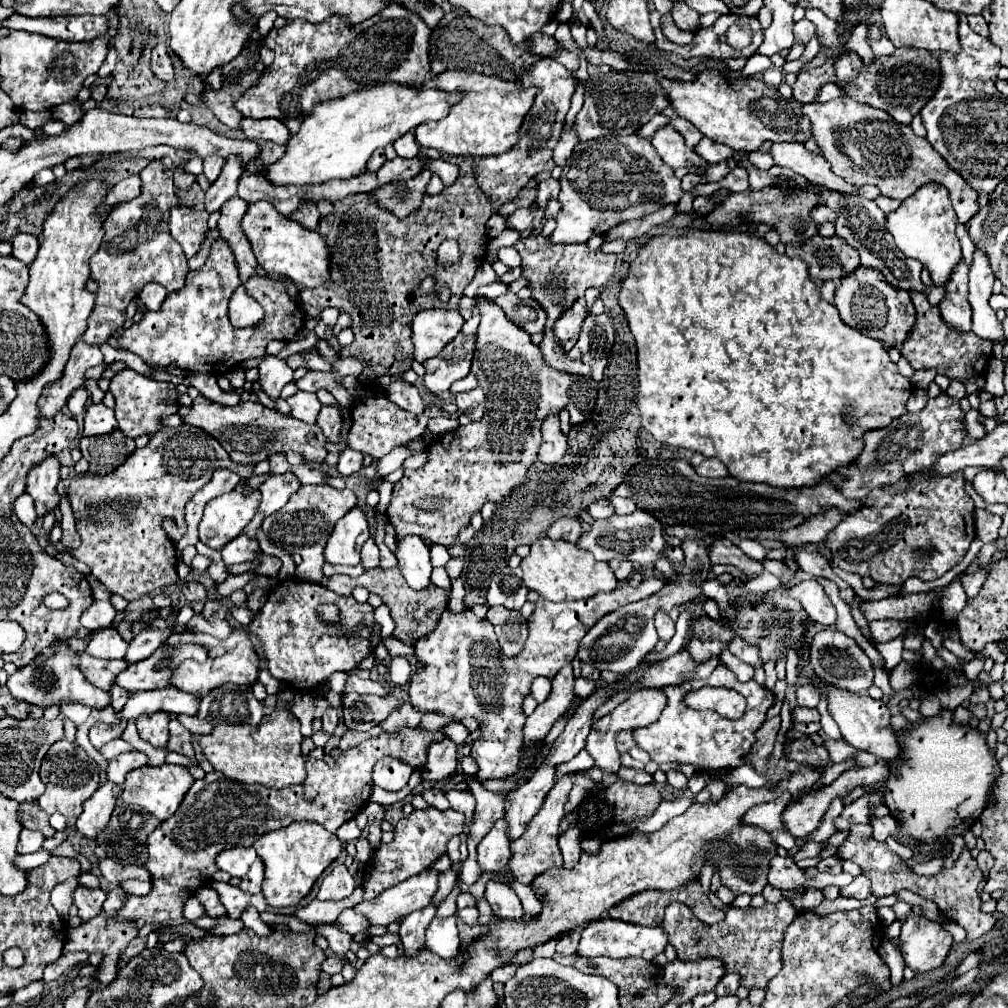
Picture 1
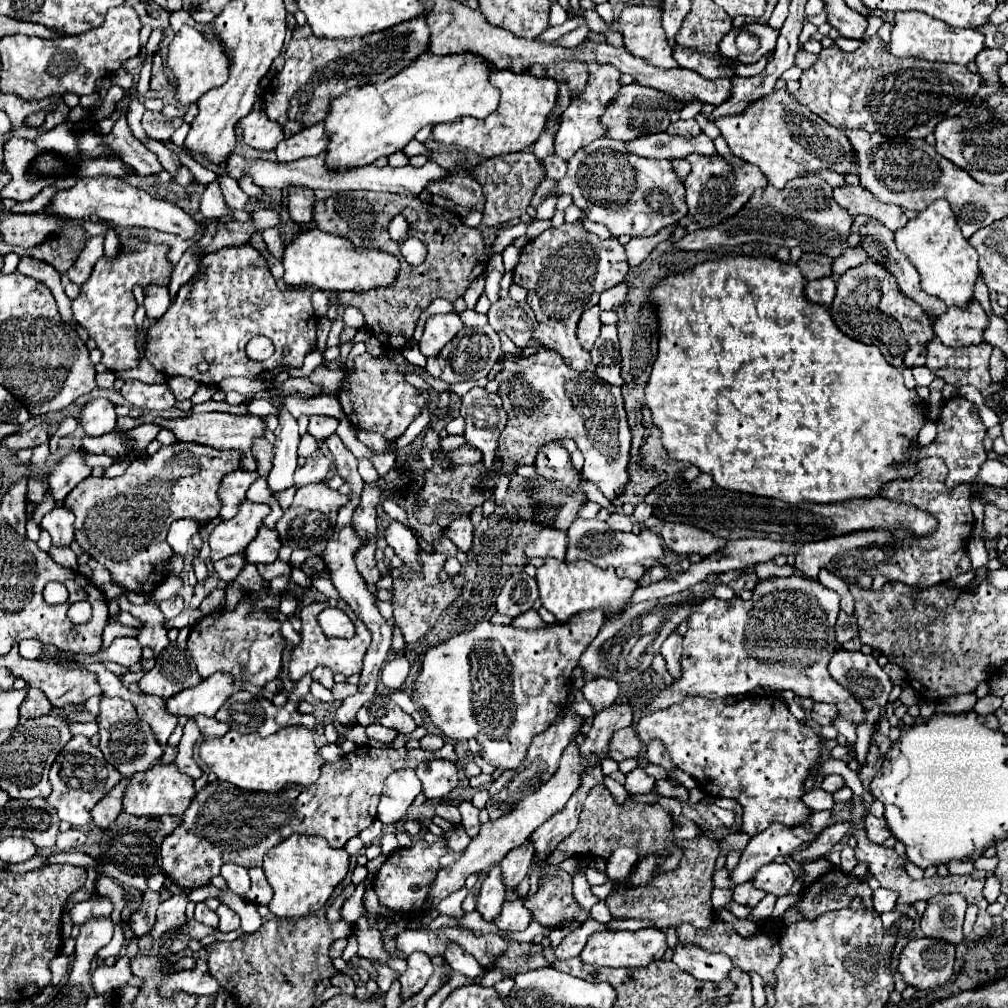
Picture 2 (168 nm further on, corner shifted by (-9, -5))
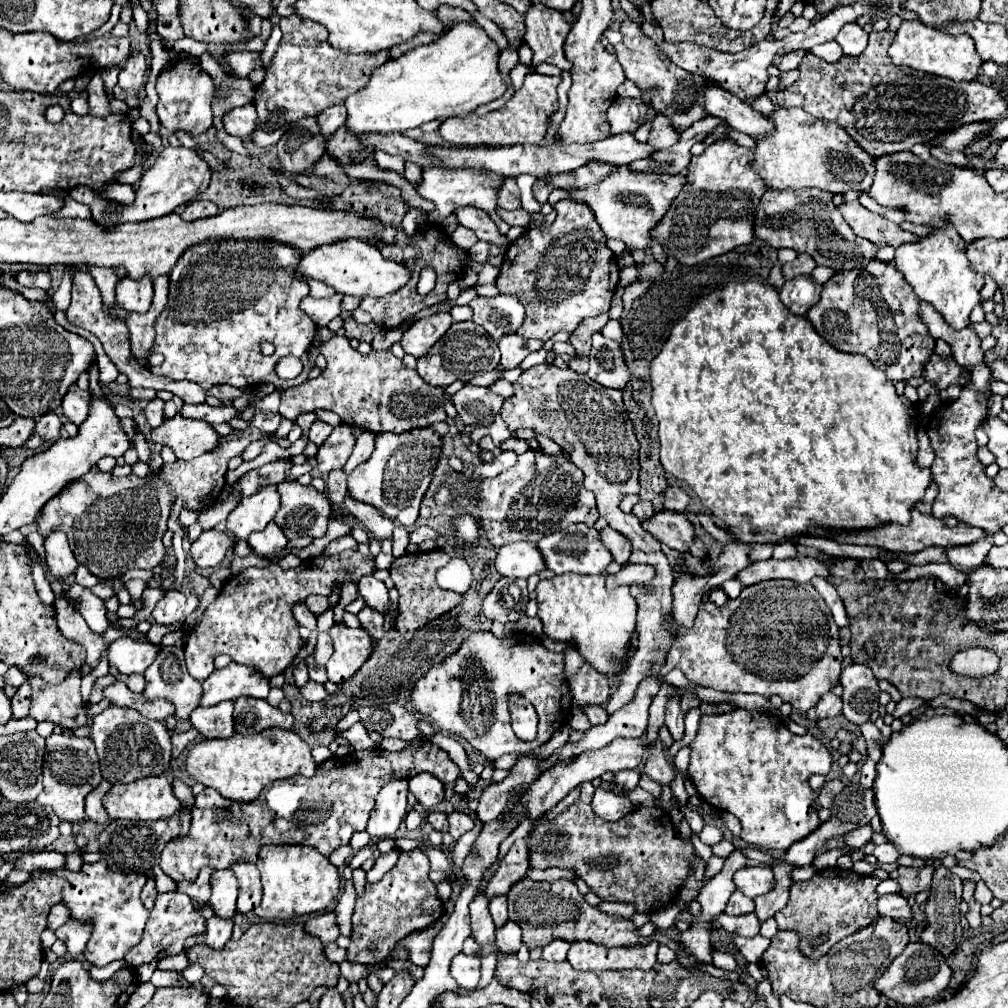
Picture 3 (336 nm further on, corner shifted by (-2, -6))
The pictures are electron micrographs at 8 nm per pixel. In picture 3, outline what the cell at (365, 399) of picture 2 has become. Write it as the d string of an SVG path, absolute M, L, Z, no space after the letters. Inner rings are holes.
M332 336L330 340L320 344L320 350L322 354L326 354L328 362L324 372L318 378L290 388L282 394L282 402L278 408L278 414L282 418L296 420L304 412L330 410L336 412L344 424L374 434L402 434L408 428L432 426L448 418L444 404L446 400L450 400L450 396L446 394L446 390L426 384L416 370L406 368L390 352L370 352L368 356L362 356L350 346L350 340L346 336Z

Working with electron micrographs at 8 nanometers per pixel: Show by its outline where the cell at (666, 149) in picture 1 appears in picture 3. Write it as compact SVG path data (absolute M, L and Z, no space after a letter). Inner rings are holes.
M718 140L704 154L694 156L686 174L688 182L660 224L652 228L650 238L666 246L666 254L684 266L694 266L742 244L750 244L754 240L754 218L760 196L768 190L764 180L752 170L752 158L754 154L734 140Z

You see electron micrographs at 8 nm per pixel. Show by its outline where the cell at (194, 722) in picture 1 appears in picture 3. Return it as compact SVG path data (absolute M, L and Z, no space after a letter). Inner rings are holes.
M220 702L210 708L198 706L190 714L190 722L206 738L230 738L234 734L232 706L234 702Z

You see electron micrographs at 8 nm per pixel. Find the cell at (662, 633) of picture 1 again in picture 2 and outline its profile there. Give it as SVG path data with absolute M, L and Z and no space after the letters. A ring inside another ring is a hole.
M679 633L669 635L665 639L665 643L661 645L661 655L667 661L667 669L673 679L677 679L681 675L681 647L683 647L683 635L679 635Z

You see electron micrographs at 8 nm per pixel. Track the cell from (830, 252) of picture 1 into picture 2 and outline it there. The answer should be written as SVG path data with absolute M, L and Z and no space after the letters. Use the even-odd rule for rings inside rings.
M803 253L801 259L797 261L797 265L803 271L805 279L807 281L813 281L813 279L823 279L823 277L829 277L831 275L833 259L831 257L825 257L825 255Z

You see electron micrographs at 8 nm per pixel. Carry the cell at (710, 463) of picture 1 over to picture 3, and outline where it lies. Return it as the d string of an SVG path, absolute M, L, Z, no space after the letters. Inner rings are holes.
M668 488L664 492L664 502L662 502L662 508L668 510L668 512L684 512L686 506L690 504L690 496L682 490L682 488Z

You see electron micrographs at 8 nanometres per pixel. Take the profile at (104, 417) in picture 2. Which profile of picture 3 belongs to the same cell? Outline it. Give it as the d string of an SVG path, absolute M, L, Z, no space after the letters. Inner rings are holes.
M72 384L68 388L68 394L62 400L64 416L70 422L74 422L76 426L80 426L88 416L88 400L90 400L90 394L86 390L78 388L78 384Z

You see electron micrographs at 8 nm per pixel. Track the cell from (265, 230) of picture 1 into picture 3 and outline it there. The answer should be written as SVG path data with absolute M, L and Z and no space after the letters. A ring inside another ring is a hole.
M348 240L348 244L328 244L324 248L316 248L316 252L308 252L302 256L298 270L304 278L320 280L332 286L338 294L350 294L360 298L382 298L386 294L392 294L406 286L412 276L412 272L404 264L384 260L378 248L372 248L370 244L360 244L360 240Z

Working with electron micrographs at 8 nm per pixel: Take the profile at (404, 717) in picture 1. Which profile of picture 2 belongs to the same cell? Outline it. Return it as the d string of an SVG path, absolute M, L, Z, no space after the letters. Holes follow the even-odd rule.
M367 725L367 735L379 743L393 743L399 733L395 729L389 729L383 725Z

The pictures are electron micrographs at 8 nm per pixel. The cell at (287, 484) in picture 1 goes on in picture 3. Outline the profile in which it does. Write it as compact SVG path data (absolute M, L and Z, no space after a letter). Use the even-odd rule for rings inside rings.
M348 424L334 428L334 432L328 436L328 440L318 448L318 456L316 456L318 466L316 468L322 474L344 468L346 460L350 458L352 450L354 450L354 444L356 444L356 438Z

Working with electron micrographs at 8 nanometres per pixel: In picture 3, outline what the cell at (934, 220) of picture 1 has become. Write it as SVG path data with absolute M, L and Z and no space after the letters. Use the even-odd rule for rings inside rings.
M938 228L932 236L920 238L918 244L902 244L896 250L894 266L902 272L904 280L914 288L920 300L934 306L936 312L954 328L962 330L970 324L970 312L980 304L980 290L984 286L984 276L970 268L966 258L966 242L952 228Z

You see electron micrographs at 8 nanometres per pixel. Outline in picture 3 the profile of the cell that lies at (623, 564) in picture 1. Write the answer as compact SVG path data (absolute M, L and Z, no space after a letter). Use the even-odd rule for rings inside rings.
M626 564L620 572L606 578L606 588L614 590L618 586L646 586L654 578L654 568L650 564Z

